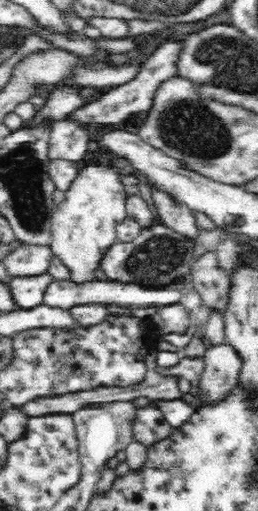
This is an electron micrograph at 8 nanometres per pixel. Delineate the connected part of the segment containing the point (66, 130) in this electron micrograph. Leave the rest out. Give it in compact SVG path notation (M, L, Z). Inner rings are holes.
M62 121L52 124L48 140L48 159L70 160L83 164L83 158L90 149L90 138L85 127L72 122Z

